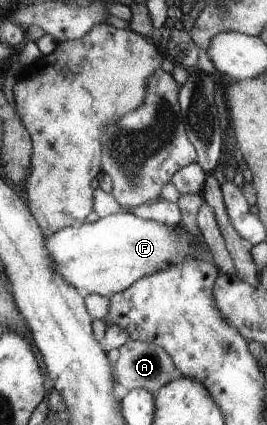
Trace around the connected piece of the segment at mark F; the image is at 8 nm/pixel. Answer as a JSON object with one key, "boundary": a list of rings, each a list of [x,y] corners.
{"boundary":[[[128,212],[100,217],[94,223],[66,227],[54,234],[46,236],[45,247],[55,261],[57,273],[87,295],[115,296],[142,277],[165,271],[185,257],[198,259],[197,254],[206,254],[202,242],[183,225],[167,225]]]}

